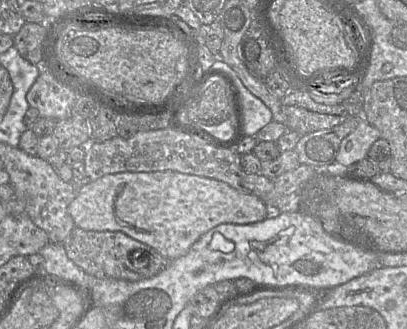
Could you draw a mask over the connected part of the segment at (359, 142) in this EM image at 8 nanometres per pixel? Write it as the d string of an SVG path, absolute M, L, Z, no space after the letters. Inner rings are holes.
M364 117L340 143L335 162L348 167L367 157L368 151L380 138L380 132Z

